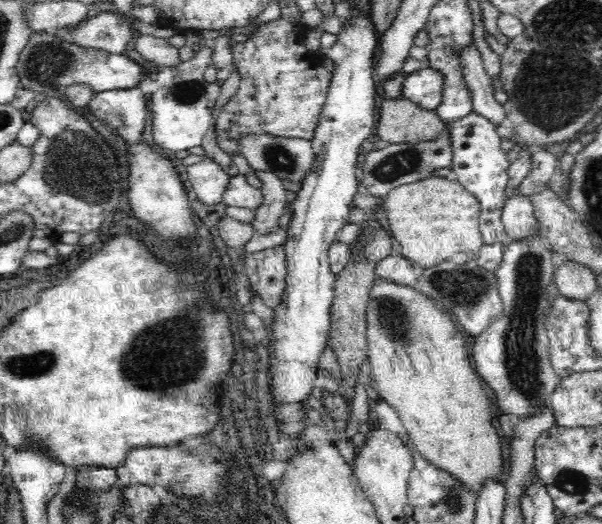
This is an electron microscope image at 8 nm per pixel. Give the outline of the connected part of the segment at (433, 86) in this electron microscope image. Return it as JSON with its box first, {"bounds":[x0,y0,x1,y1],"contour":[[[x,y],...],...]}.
{"bounds":[404,68,441,111],"contour":[[[422,68],[410,73],[404,81],[405,100],[412,101],[427,111],[434,110],[441,102],[441,74],[436,69]]]}

